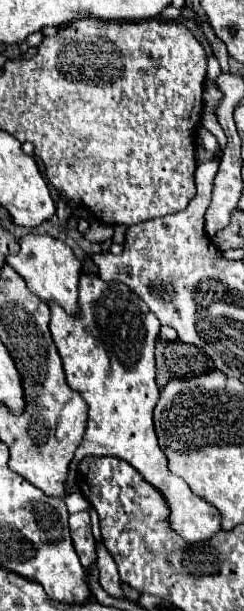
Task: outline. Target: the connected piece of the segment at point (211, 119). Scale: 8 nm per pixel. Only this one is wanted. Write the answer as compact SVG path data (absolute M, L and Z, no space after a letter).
M203 110L201 123L216 137L223 152L224 148L226 148L227 137L218 122L215 112L211 113Z

